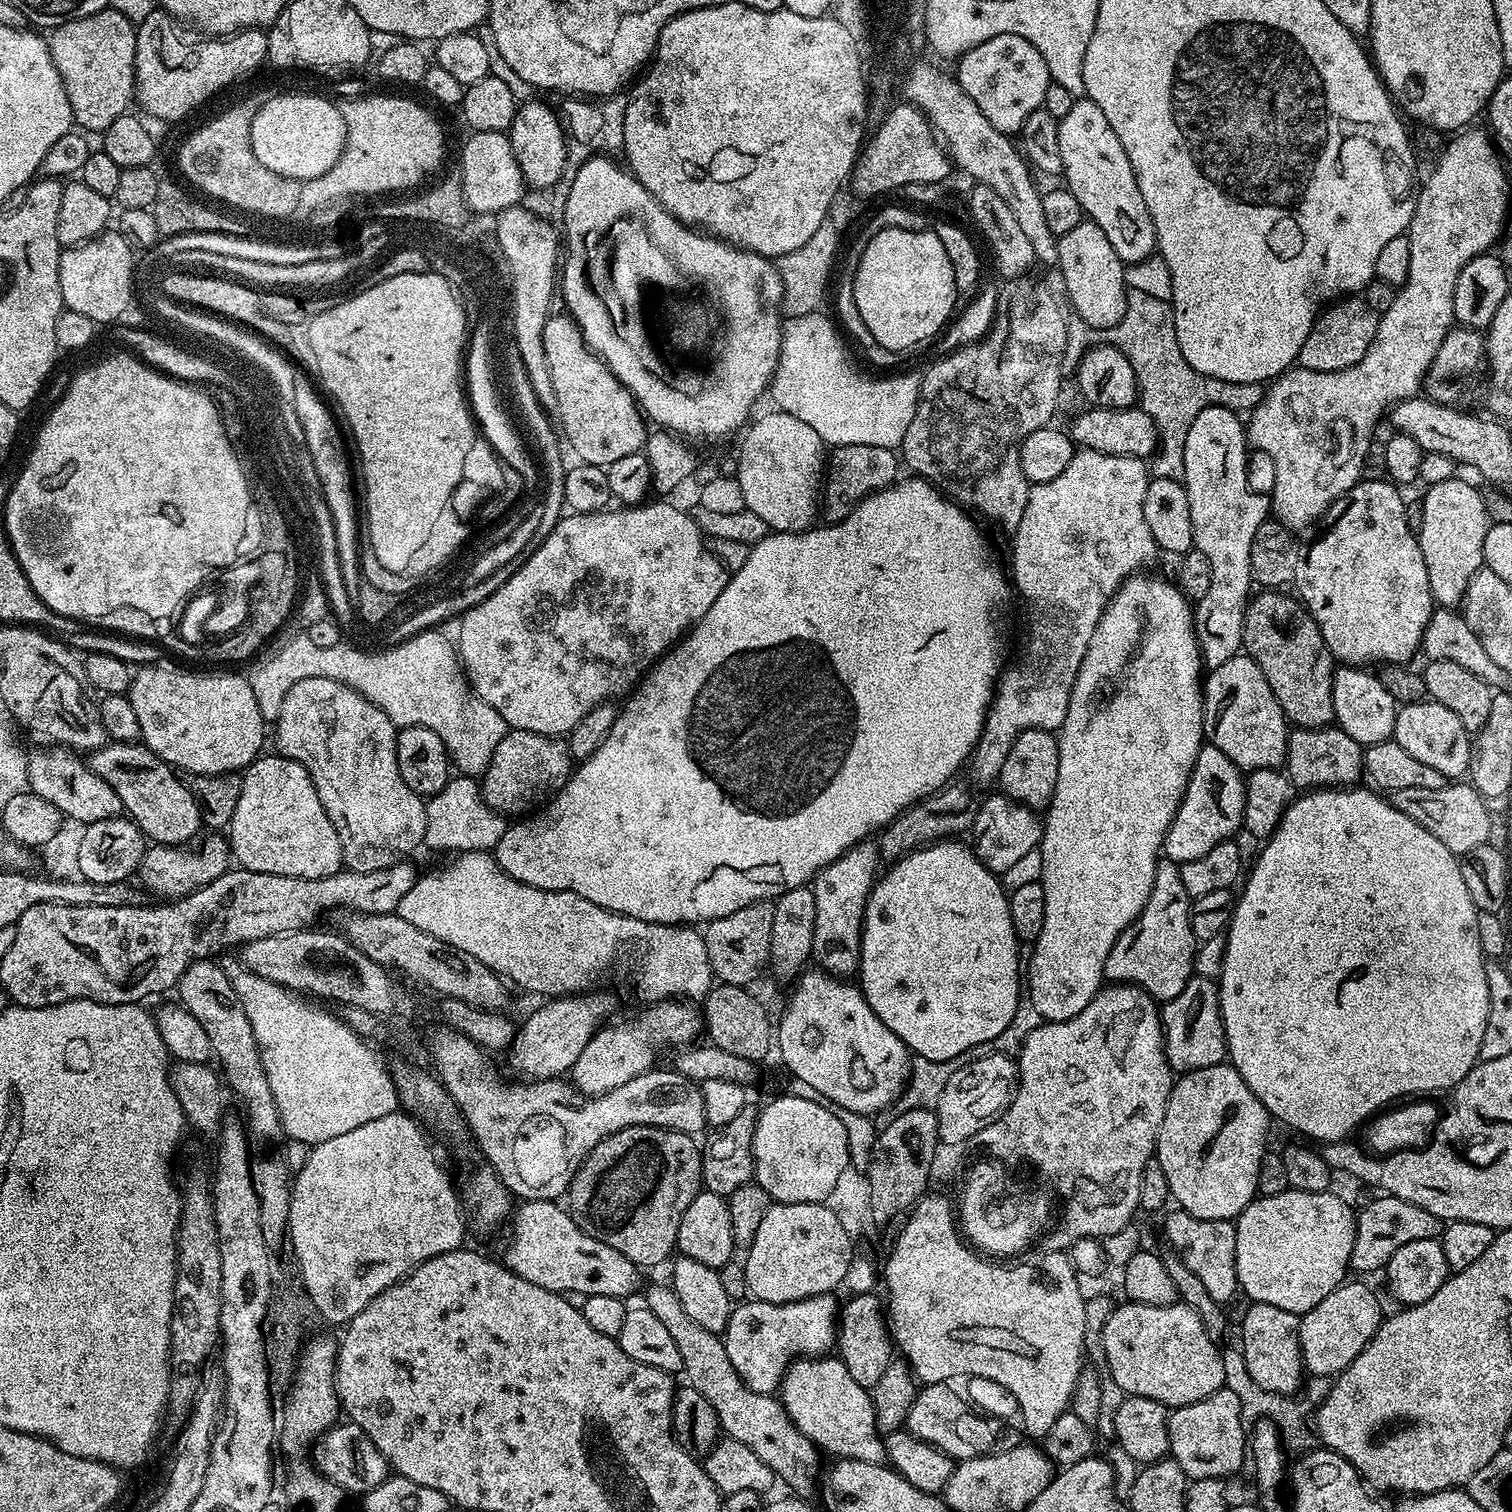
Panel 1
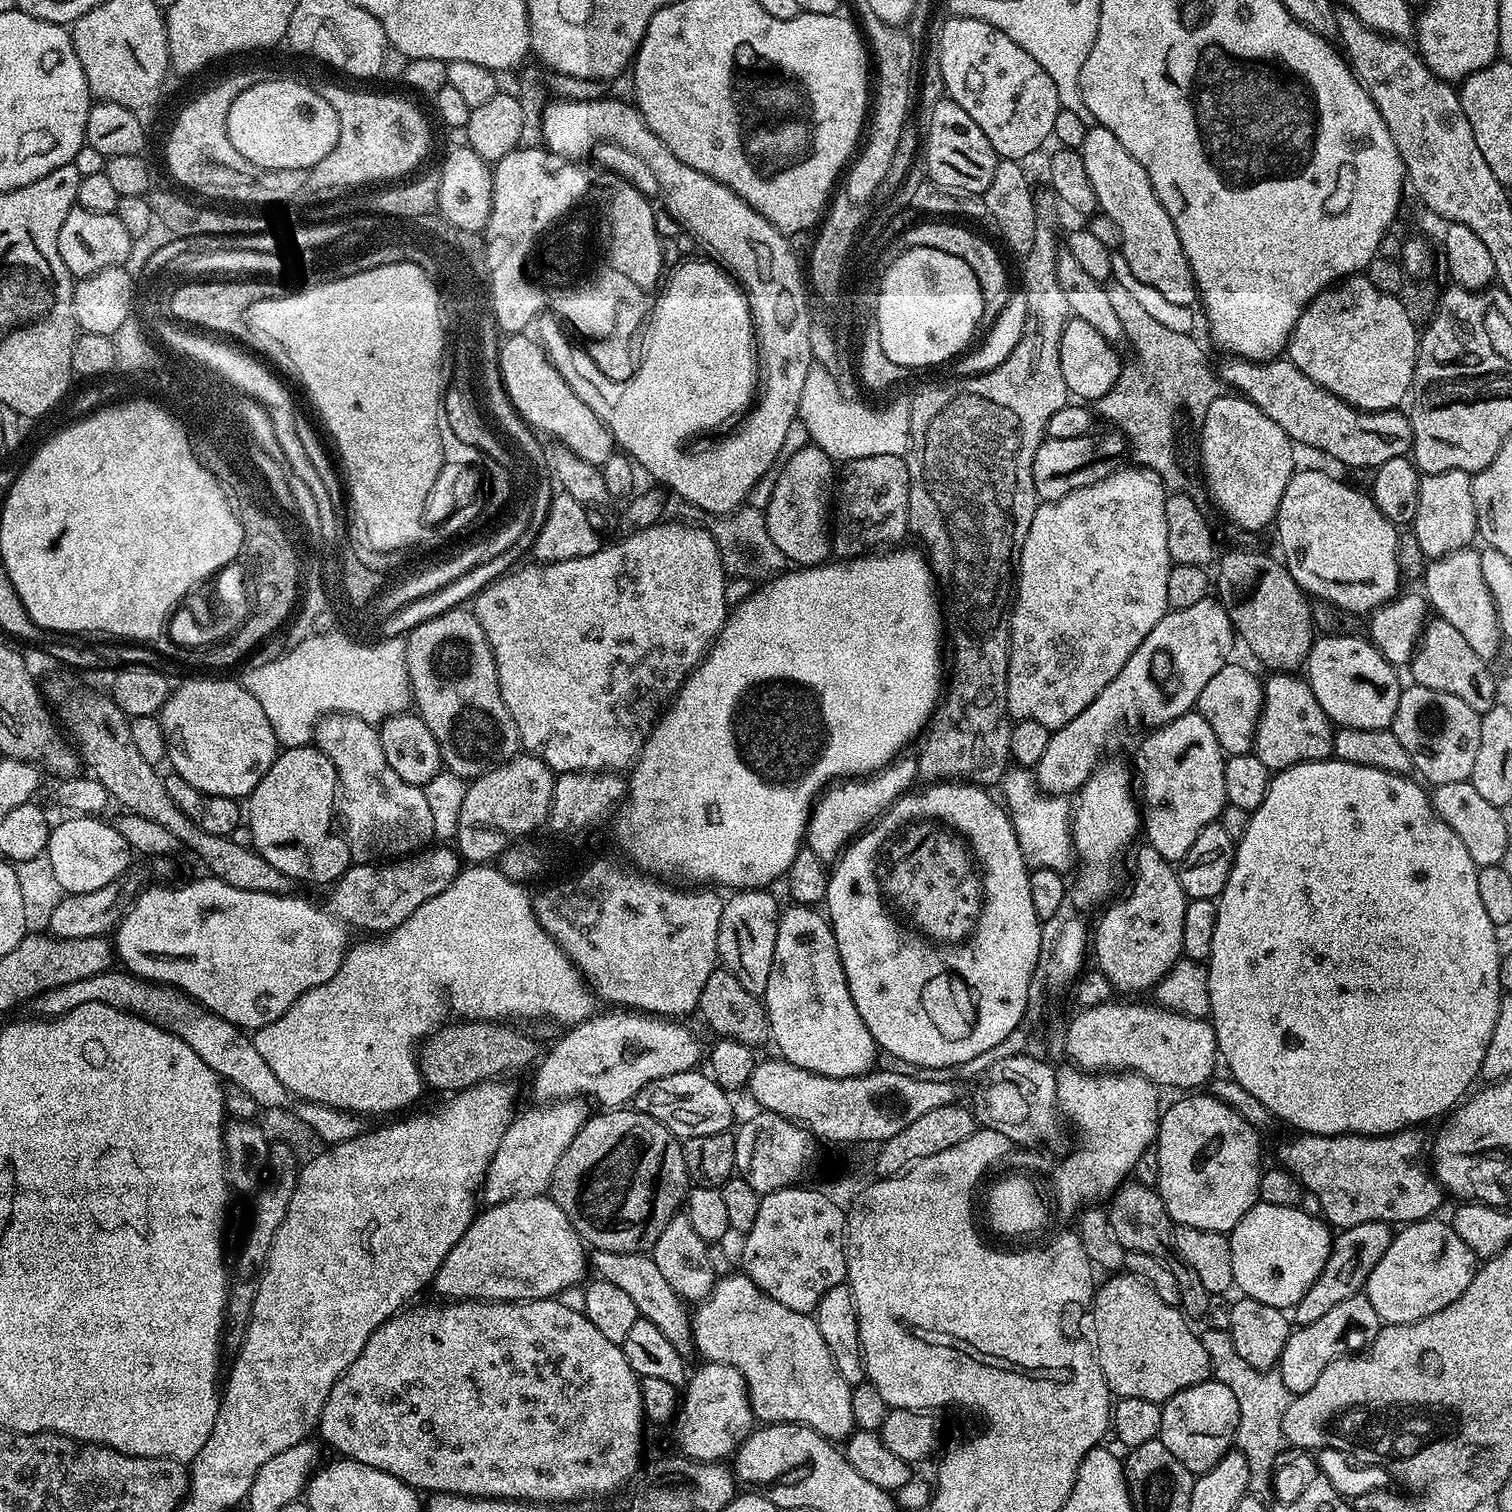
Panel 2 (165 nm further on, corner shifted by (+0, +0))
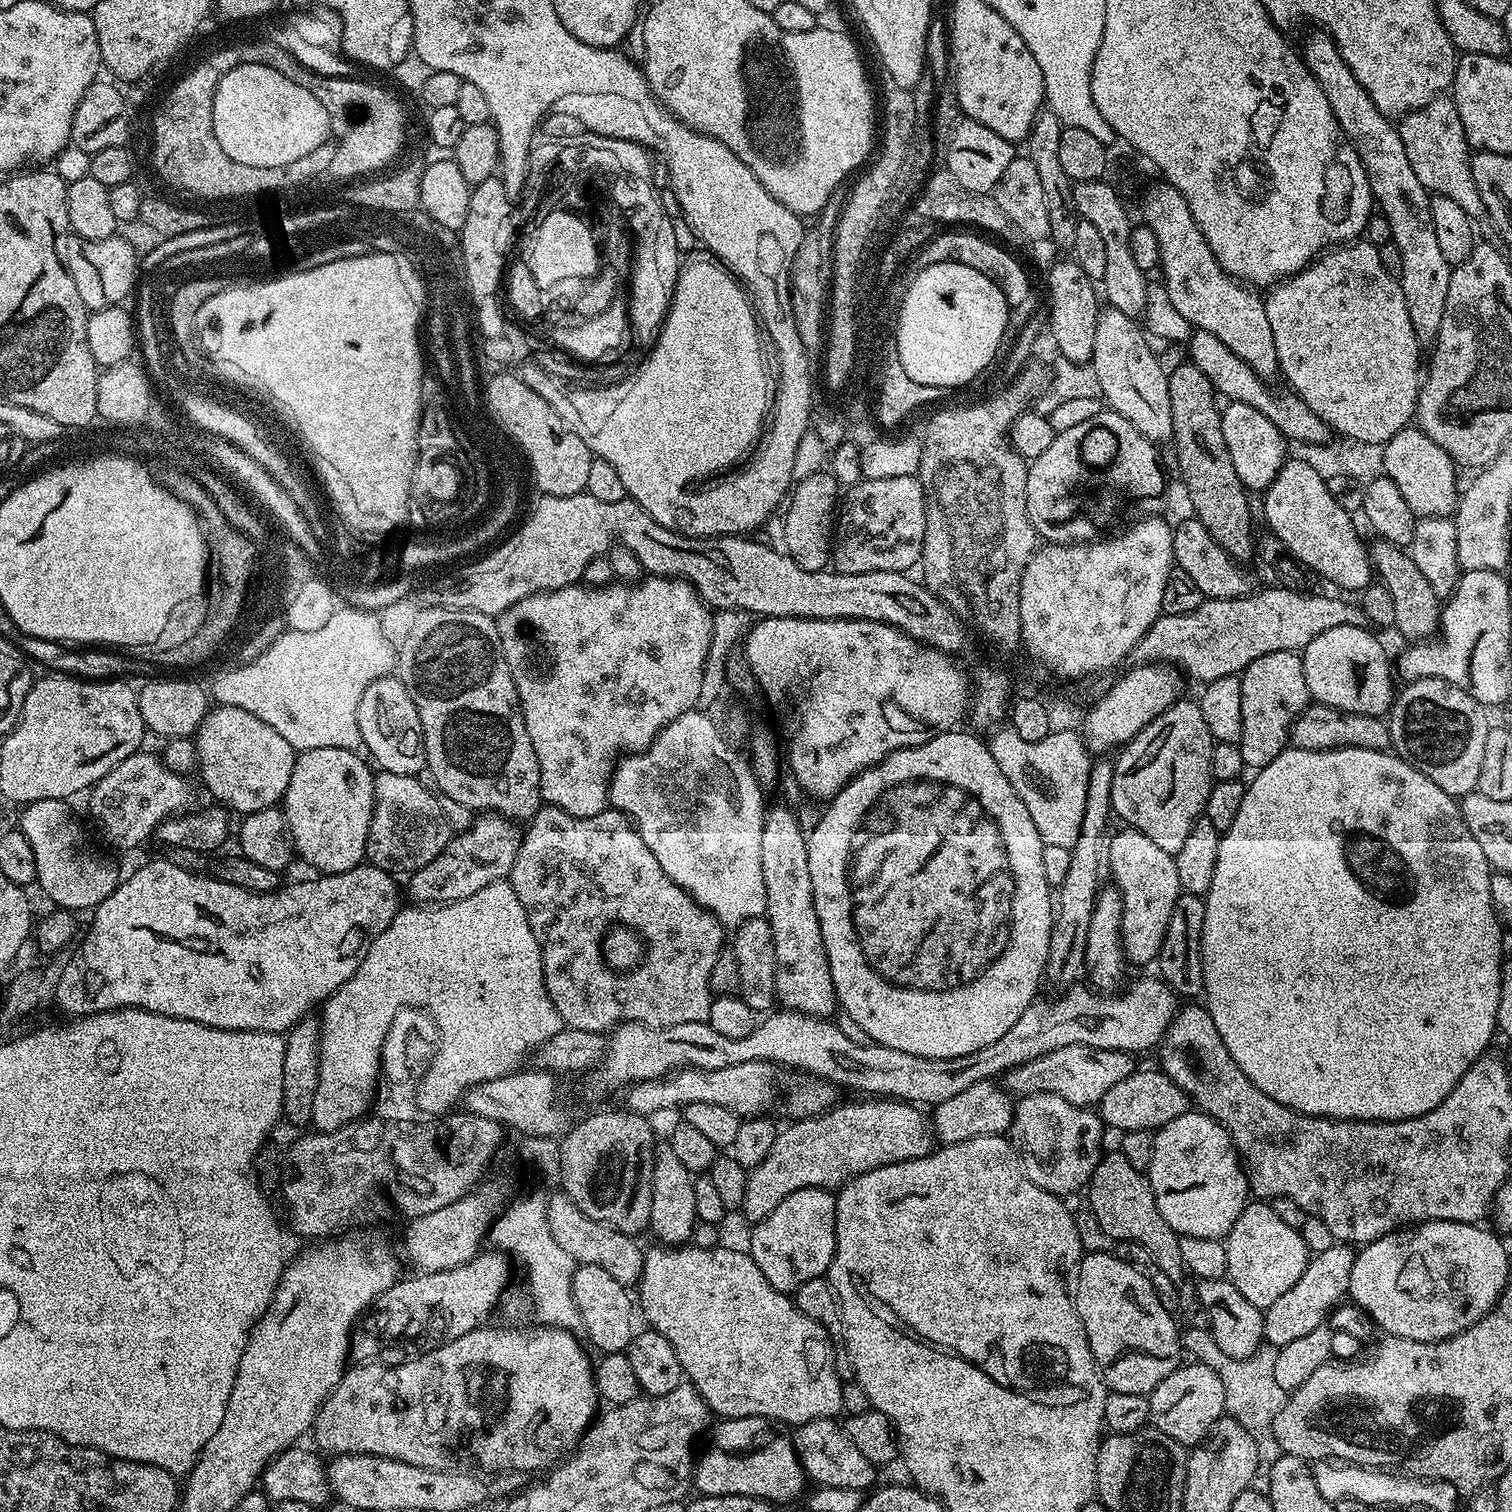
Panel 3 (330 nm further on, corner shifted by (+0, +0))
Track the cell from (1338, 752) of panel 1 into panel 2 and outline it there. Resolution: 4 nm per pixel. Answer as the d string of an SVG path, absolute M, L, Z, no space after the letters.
M1278 671L1269 676L1272 677L1263 681L1264 708L1256 727L1254 751L1257 758L1272 774L1302 762L1329 759L1334 746L1334 725L1322 706L1318 706L1318 698L1314 698L1307 679Z

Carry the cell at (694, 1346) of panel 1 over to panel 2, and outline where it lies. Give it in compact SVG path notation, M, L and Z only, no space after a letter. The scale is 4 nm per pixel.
M596 1250L591 1253L590 1264L591 1267L592 1264L596 1267L595 1275L599 1279L614 1282L614 1286L621 1288L633 1300L634 1306L640 1311L641 1317L654 1322L654 1326L658 1326L658 1330L662 1330L662 1334L674 1345L674 1350L678 1350L678 1354L682 1354L686 1358L693 1355L692 1318L689 1309L684 1309L687 1308L685 1301L680 1299L680 1295L674 1290L674 1286L670 1286L670 1282L666 1282L666 1278L659 1272L656 1263L652 1261L651 1255L643 1252L601 1252Z

